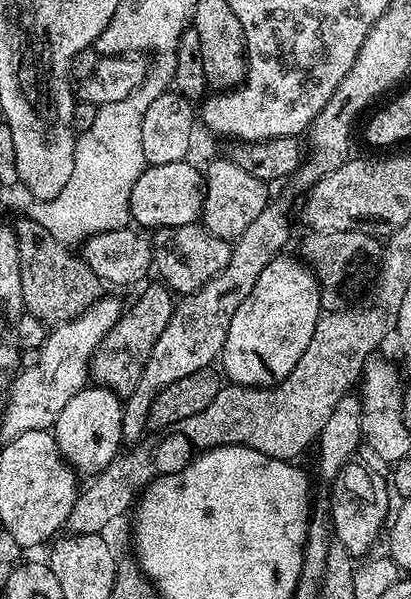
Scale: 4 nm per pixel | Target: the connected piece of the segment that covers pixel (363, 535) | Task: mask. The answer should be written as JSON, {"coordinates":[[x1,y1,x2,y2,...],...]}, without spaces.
{"coordinates":[[351,461,340,469,340,473,332,481,331,487,334,488,330,491,330,503,328,502,328,514,332,524,333,538,342,544,344,550,346,550,351,557,358,557,358,555,364,554,365,551,377,541,378,530,381,529,382,522,384,522,384,527,388,519,388,512,391,510,390,497,386,493,386,487,388,491,387,480,385,483,372,468,365,467,364,464,358,462,359,461]]}

